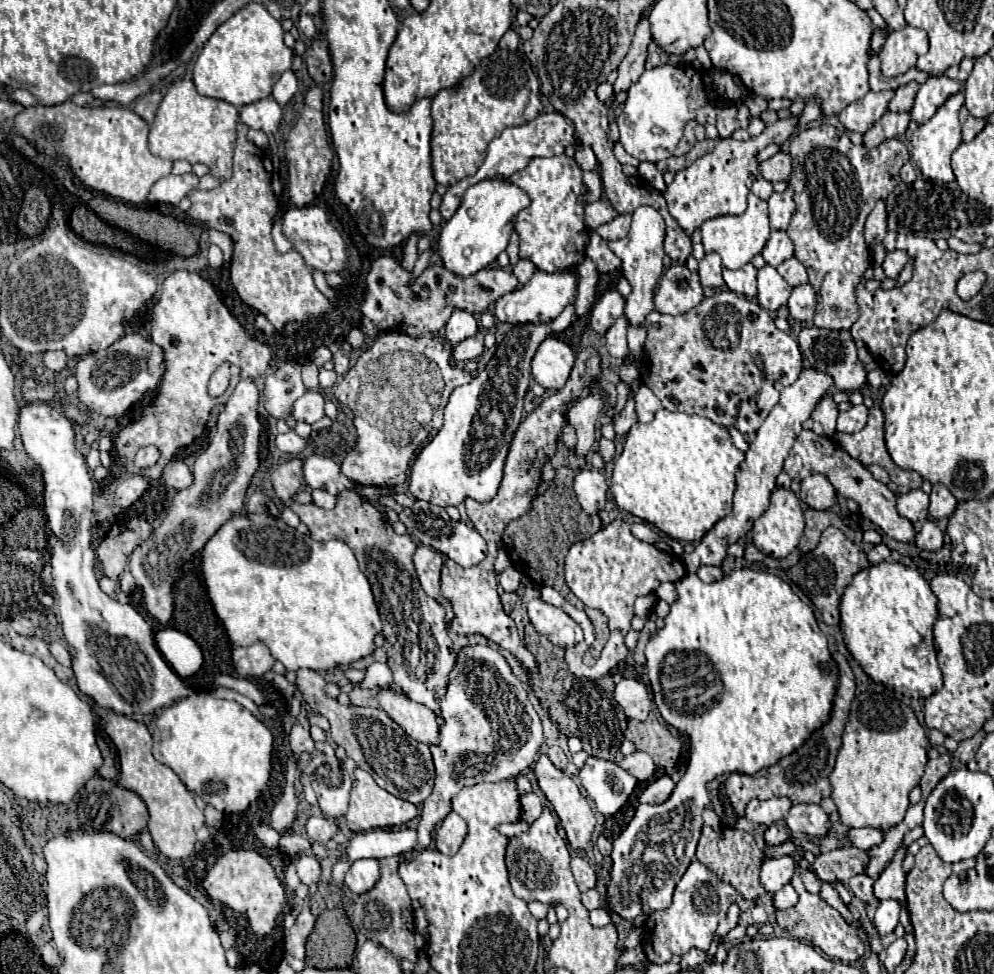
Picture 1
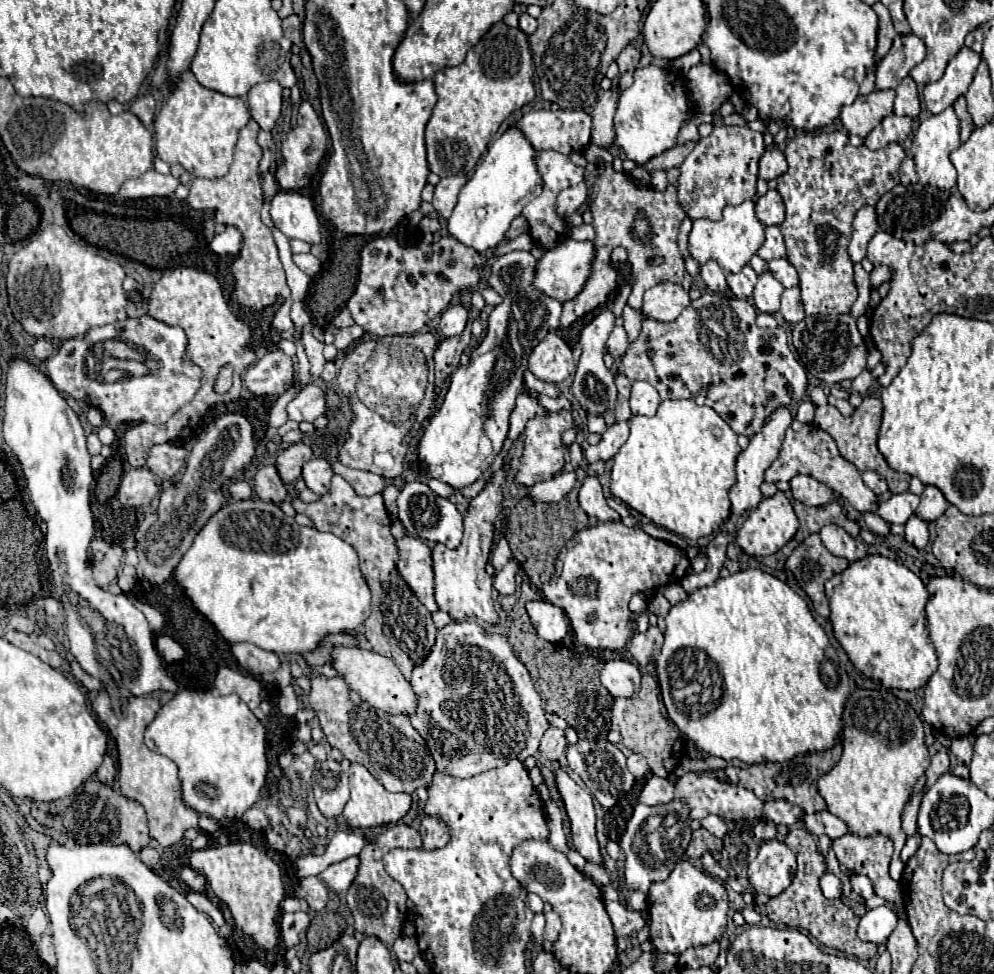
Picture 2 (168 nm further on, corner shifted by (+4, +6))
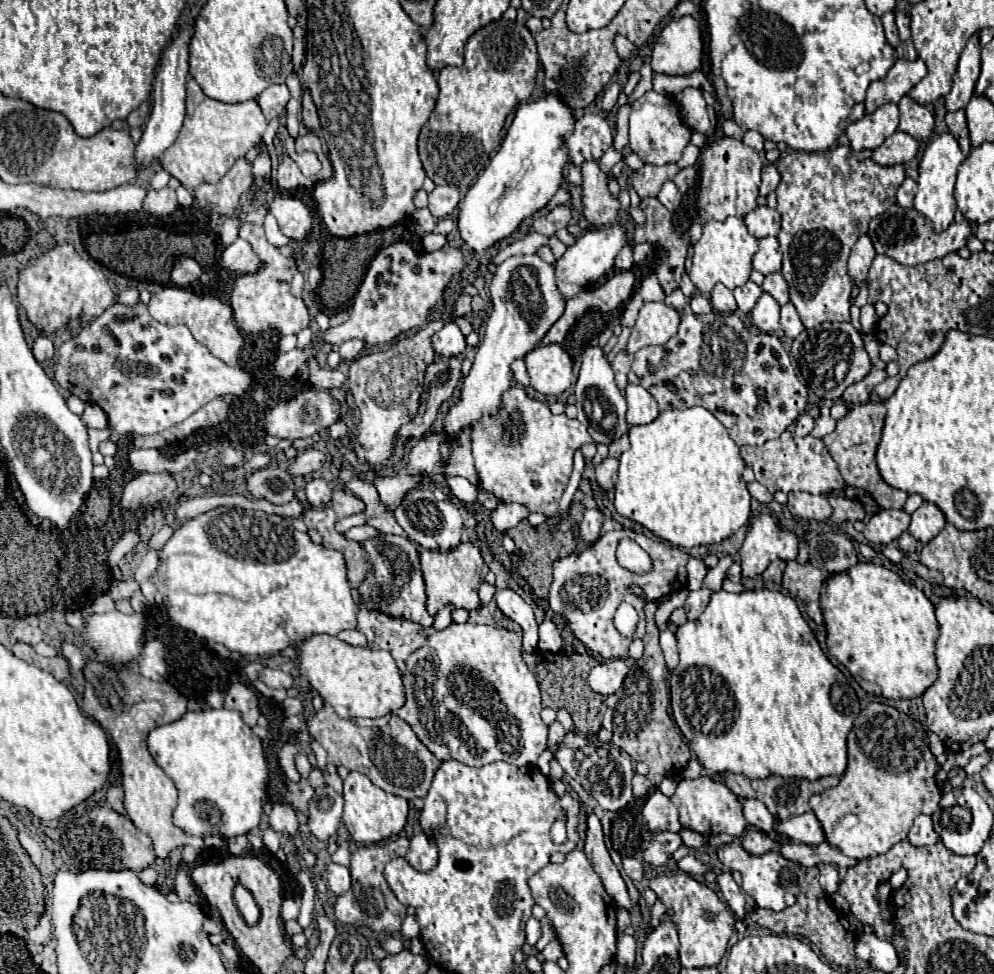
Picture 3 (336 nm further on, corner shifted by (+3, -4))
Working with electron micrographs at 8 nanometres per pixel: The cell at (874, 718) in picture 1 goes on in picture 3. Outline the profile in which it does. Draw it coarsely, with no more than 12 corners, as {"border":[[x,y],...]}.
{"border":[[873,702],[835,788],[825,840],[863,860],[943,796],[925,728]]}

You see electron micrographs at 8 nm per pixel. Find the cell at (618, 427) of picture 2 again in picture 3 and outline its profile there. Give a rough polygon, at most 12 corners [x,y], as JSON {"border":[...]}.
{"border":[[607,458],[595,468],[603,490],[613,490],[617,482],[617,458]]}

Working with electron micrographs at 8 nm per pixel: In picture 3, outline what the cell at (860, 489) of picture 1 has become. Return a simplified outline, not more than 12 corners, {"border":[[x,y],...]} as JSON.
{"border":[[779,438],[741,458],[769,492],[827,494],[845,482],[823,440]]}

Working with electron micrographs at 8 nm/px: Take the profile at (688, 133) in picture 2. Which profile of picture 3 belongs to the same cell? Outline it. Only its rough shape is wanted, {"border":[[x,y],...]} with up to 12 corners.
{"border":[[687,144],[679,168],[693,166],[697,162],[701,150],[693,144]]}

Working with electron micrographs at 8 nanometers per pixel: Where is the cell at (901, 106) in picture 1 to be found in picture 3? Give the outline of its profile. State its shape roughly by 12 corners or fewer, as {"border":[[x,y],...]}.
{"border":[[909,96],[899,102],[901,132],[927,140],[933,114]]}

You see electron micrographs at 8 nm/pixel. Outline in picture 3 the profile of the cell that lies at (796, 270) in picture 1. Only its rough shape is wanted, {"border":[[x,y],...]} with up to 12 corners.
{"border":[[779,272],[767,274],[761,288],[781,306],[789,302],[789,286]]}

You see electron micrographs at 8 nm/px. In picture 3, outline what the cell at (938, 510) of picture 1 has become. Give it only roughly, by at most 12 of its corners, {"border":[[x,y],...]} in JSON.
{"border":[[935,504],[911,514],[909,532],[927,544],[943,530],[945,520]]}

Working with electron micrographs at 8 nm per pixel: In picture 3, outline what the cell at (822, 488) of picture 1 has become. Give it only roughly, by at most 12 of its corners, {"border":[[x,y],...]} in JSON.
{"border":[[789,492],[787,508],[805,520],[827,520],[825,496]]}

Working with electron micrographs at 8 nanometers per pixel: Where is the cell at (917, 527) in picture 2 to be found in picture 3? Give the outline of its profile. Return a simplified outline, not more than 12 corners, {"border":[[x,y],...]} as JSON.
{"border":[[909,532],[899,536],[899,548],[903,554],[911,554],[917,548]]}

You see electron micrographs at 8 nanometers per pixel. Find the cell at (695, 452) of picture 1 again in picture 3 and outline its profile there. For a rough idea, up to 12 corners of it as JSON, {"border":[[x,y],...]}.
{"border":[[707,408],[631,426],[617,514],[681,548],[747,524]]}

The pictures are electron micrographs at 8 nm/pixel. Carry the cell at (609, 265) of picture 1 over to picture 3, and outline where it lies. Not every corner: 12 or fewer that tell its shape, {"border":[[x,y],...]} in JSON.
{"border":[[625,246],[617,258],[617,270],[633,268],[633,248]]}

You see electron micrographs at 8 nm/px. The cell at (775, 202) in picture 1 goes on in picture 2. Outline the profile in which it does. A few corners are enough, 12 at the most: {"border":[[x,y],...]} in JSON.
{"border":[[768,190],[756,200],[756,216],[764,226],[782,224],[782,196]]}

